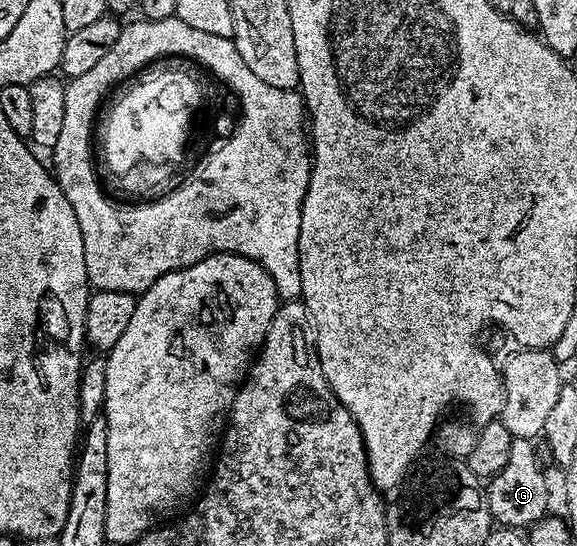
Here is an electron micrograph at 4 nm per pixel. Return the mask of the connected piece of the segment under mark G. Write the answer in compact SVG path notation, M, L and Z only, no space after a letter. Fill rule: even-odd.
M514 438L511 456L507 456L507 464L503 464L503 468L493 478L488 479L484 487L483 493L485 502L489 505L489 515L498 527L528 528L550 513L549 482L545 479L541 458L533 446L536 446L534 439Z

